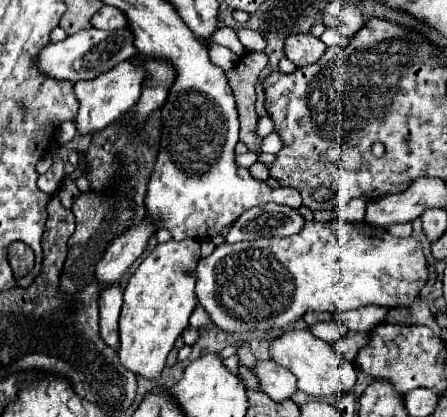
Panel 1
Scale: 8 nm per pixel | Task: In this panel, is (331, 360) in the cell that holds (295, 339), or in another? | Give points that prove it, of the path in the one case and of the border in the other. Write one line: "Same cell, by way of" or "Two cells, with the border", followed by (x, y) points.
Same cell, by way of (315, 359)

